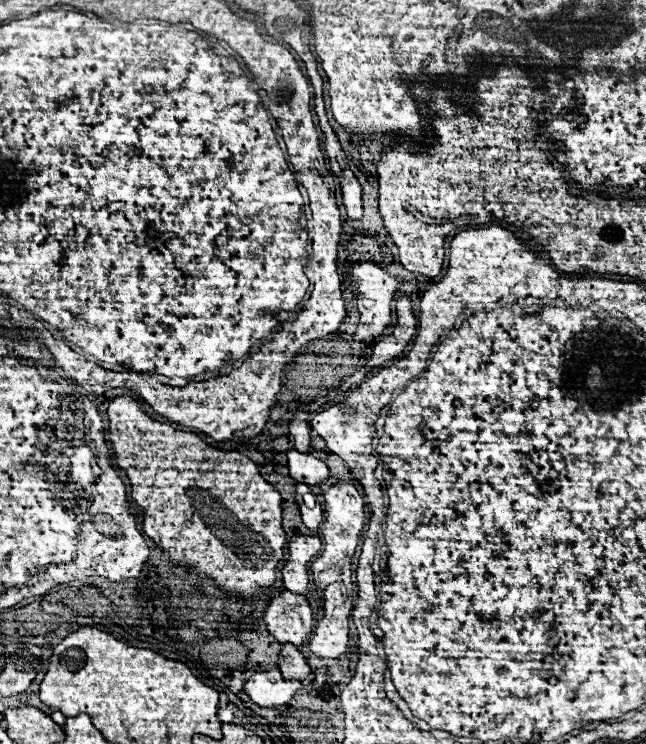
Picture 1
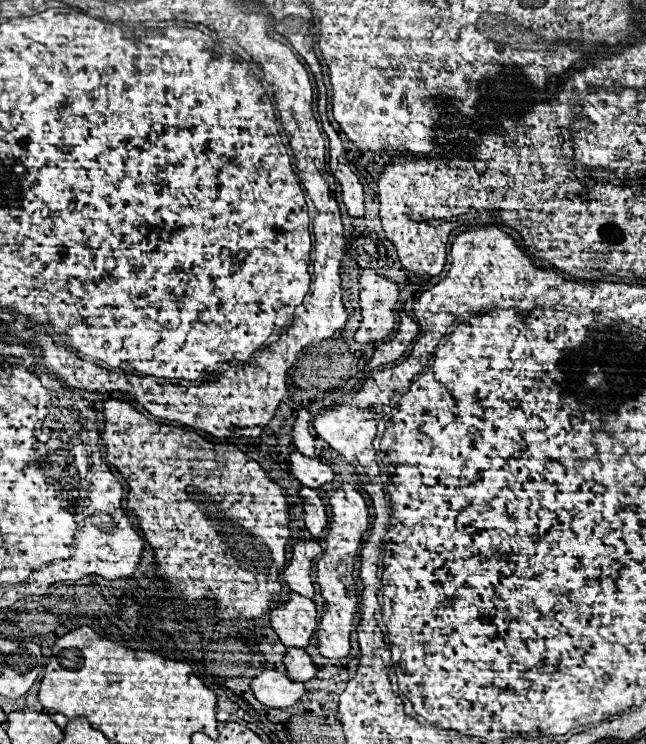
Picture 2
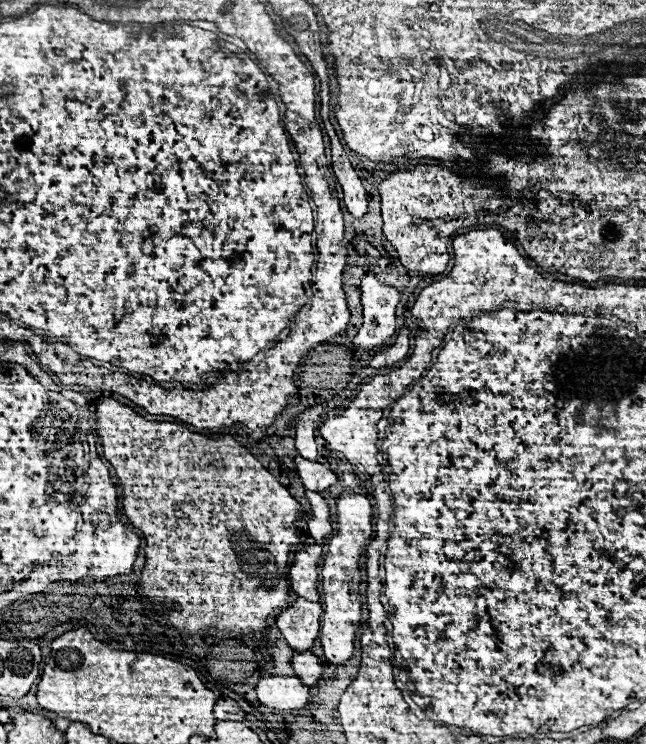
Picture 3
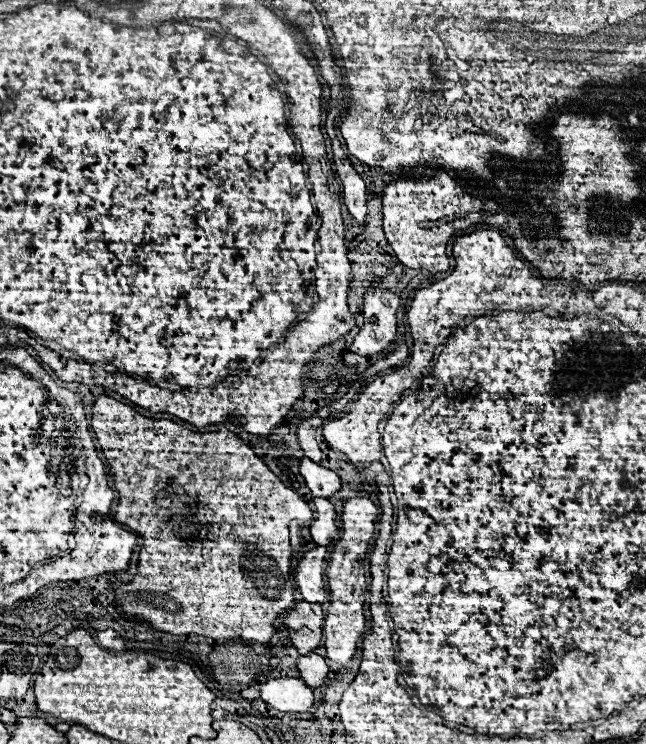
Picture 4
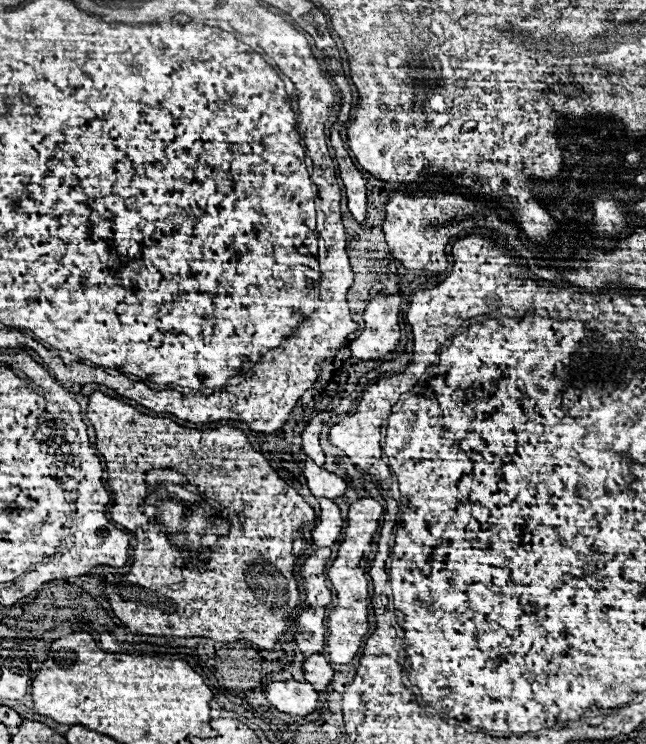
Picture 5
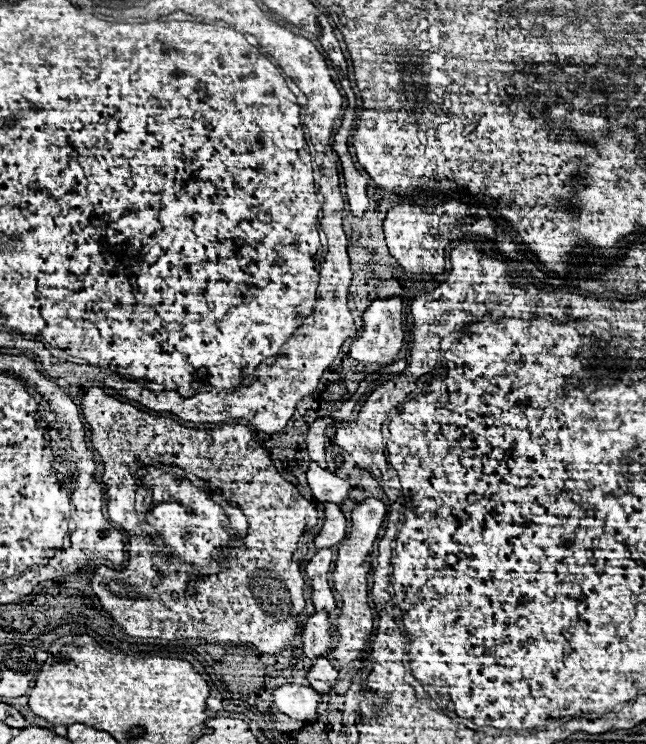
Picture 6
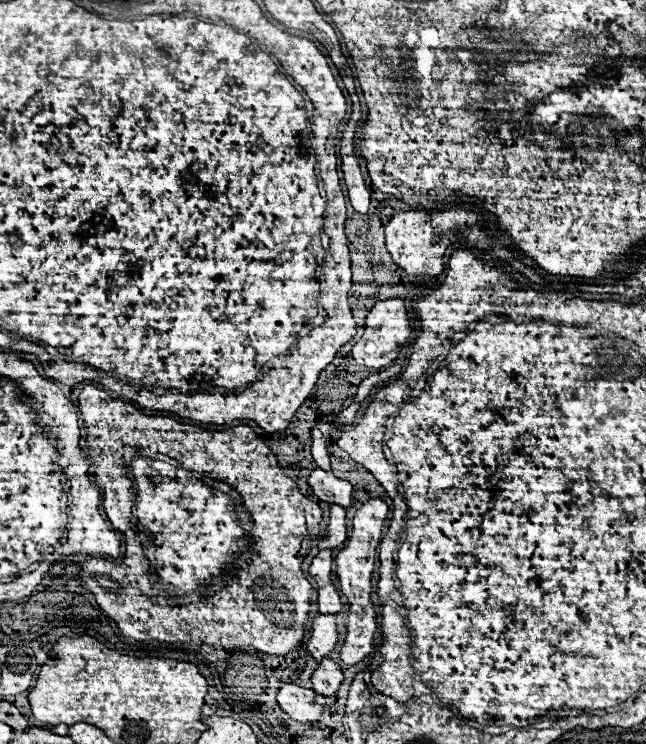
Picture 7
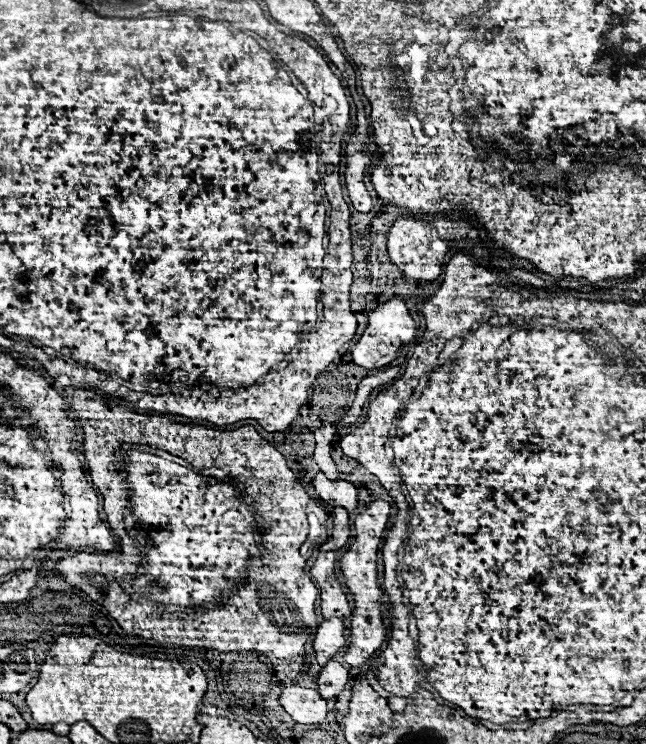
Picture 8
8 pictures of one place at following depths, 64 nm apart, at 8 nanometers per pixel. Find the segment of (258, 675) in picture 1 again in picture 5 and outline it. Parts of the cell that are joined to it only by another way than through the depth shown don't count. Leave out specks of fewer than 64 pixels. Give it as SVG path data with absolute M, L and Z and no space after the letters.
M286 680L286 682L270 682L264 688L266 698L274 708L286 714L296 714L296 716L308 716L316 710L316 690L308 682L296 682L296 680Z

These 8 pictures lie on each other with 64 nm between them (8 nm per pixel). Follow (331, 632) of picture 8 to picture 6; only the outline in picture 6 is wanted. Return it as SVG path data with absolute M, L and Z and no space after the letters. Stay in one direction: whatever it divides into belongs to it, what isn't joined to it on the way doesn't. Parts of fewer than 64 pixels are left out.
M316 610L306 618L302 624L302 648L308 658L324 656L326 650L332 644L332 634L330 634L330 620L328 612Z

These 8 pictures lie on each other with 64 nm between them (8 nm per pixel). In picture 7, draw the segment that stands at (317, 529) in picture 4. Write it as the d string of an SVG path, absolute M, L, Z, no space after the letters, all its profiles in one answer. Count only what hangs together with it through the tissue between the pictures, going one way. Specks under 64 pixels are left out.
M332 504L330 506L330 520L328 520L328 532L322 540L318 540L318 548L338 548L346 542L346 512L344 508Z

